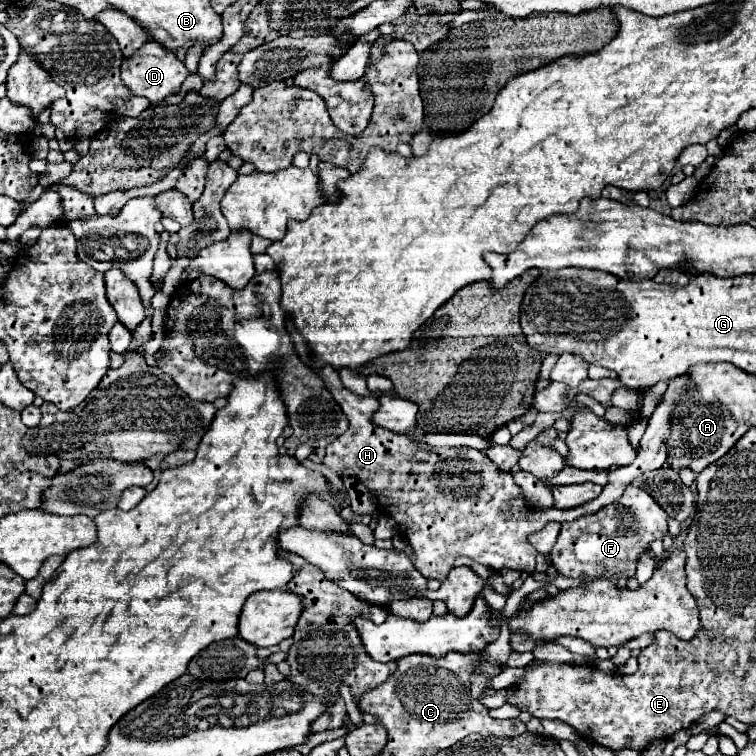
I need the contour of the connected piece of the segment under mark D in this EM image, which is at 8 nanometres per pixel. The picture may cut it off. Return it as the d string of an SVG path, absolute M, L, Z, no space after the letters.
M148 41L140 49L140 59L124 59L120 71L122 71L122 81L126 83L126 87L130 87L134 95L146 97L150 103L160 103L170 95L178 95L184 79L188 77L188 69L176 57L176 53L164 51L158 43L152 43L152 41Z

